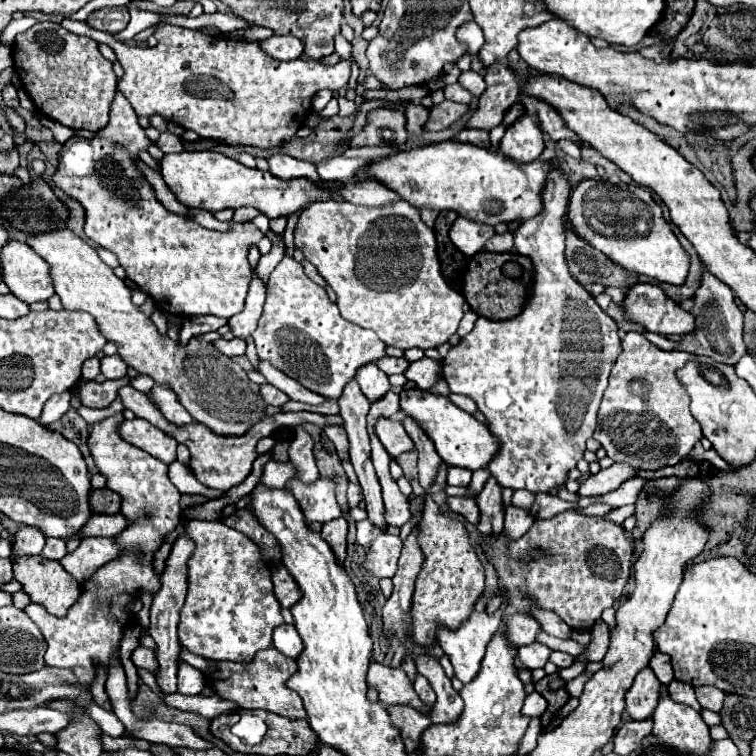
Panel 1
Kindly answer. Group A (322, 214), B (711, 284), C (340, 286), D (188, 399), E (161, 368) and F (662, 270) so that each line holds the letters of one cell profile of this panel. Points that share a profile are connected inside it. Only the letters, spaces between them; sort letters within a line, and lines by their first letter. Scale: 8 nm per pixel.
A C
B
D E
F

